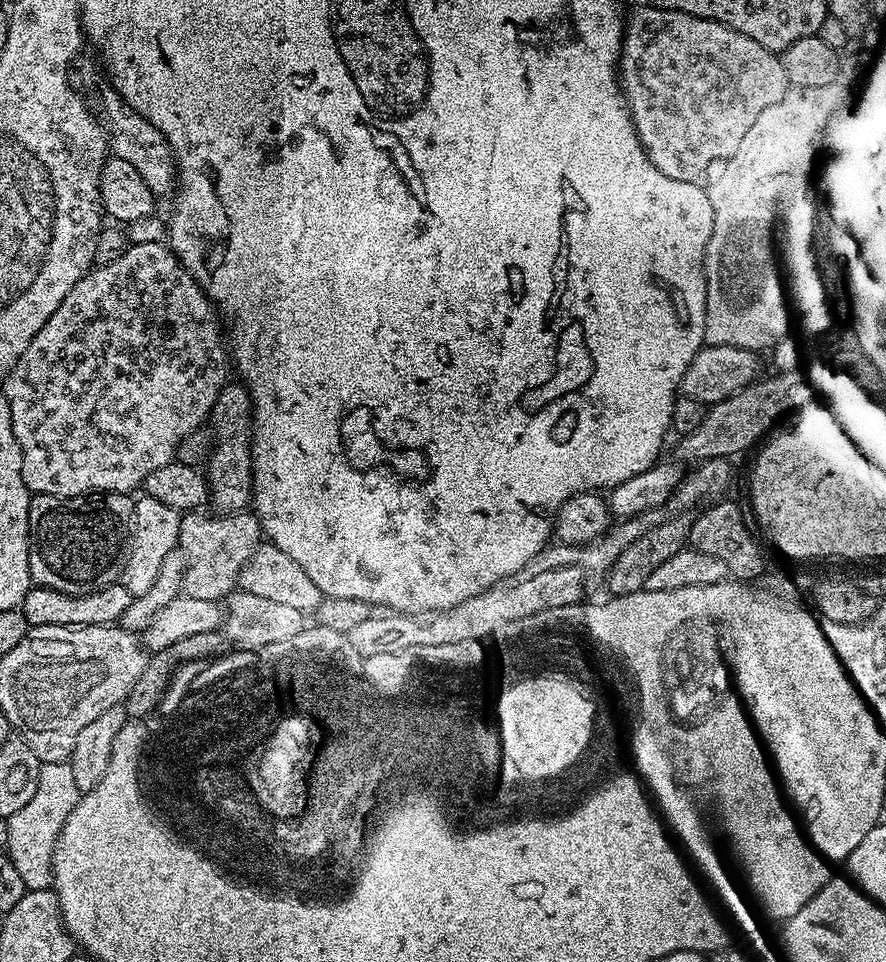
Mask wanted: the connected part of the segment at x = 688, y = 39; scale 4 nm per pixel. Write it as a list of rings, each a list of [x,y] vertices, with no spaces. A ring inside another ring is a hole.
[[[644,2],[641,8],[634,9],[629,16],[627,13],[626,19],[623,21],[618,79],[628,105],[628,113],[632,115],[636,133],[650,158],[650,162],[654,166],[658,166],[658,170],[662,170],[662,174],[666,174],[666,178],[678,178],[678,182],[690,182],[691,184],[703,181],[711,164],[721,159],[731,149],[732,145],[742,138],[742,134],[758,113],[768,104],[774,103],[789,87],[779,55],[771,52],[766,46],[754,42],[754,38],[746,38],[746,34],[742,34],[738,30],[707,16],[691,16],[685,12],[675,12],[669,8],[654,8],[648,2]]]

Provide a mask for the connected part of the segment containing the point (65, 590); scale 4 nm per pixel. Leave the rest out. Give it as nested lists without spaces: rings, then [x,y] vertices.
[[[90,492],[87,496],[37,496],[33,495],[28,502],[28,561],[30,562],[30,574],[33,585],[58,590],[67,596],[85,596],[94,594],[106,586],[117,583],[124,570],[124,560],[126,549],[132,538],[133,520],[135,518],[135,504],[129,493],[126,492]]]

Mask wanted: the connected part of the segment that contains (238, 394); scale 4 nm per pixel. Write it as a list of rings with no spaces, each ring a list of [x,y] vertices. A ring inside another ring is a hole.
[[[243,383],[225,384],[212,407],[211,424],[214,443],[206,461],[208,499],[219,515],[231,516],[245,511],[252,499],[252,399]]]

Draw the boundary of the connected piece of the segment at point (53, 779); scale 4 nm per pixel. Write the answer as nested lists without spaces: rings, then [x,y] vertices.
[[[50,762],[41,764],[38,774],[38,790],[34,790],[34,798],[18,810],[18,814],[7,817],[8,843],[6,855],[10,862],[14,862],[14,870],[18,870],[18,878],[22,878],[25,889],[33,892],[43,888],[52,888],[52,855],[60,837],[62,826],[66,818],[80,801],[82,793],[74,783],[74,770],[68,762]]]

